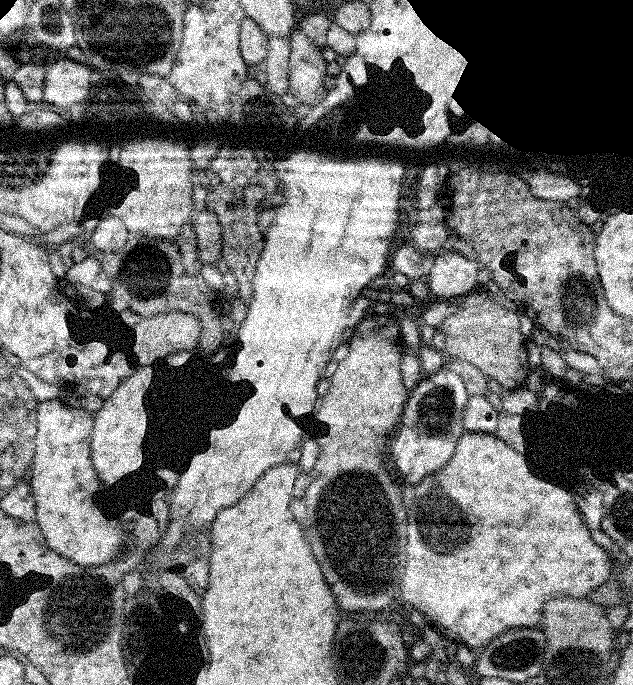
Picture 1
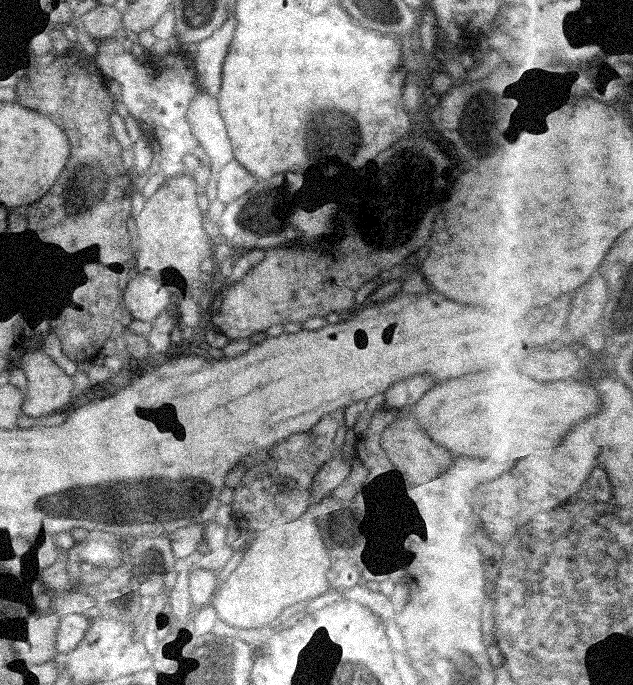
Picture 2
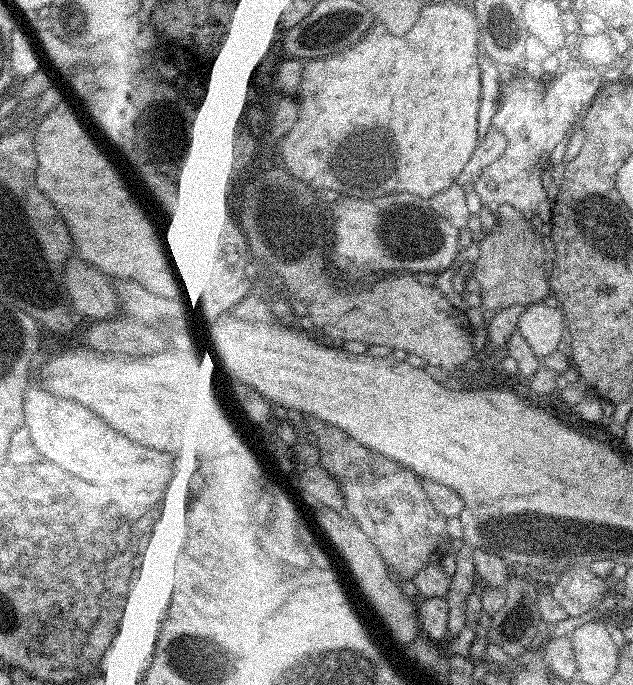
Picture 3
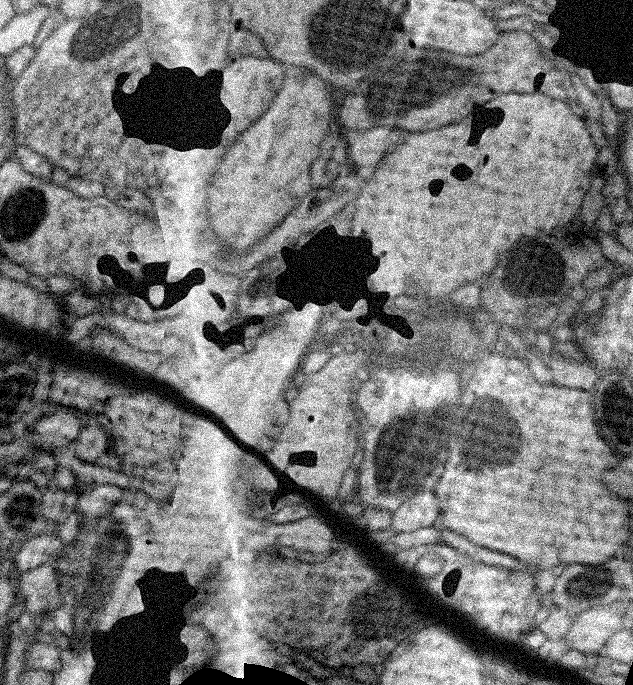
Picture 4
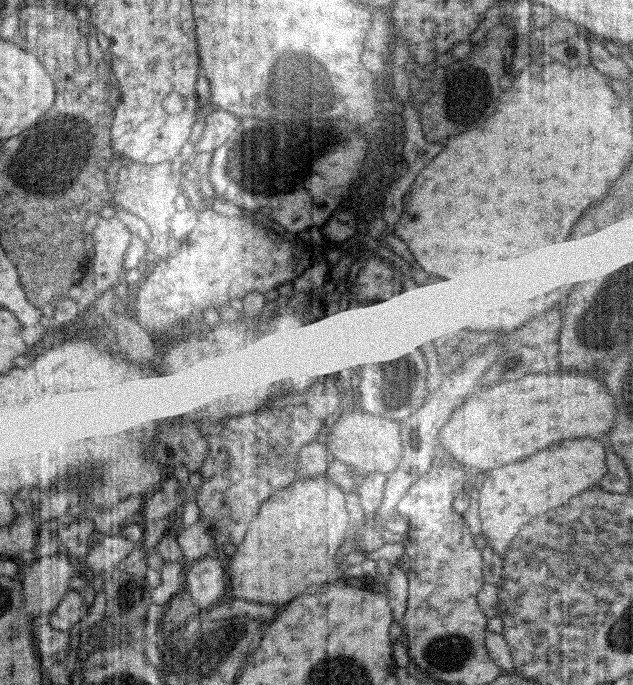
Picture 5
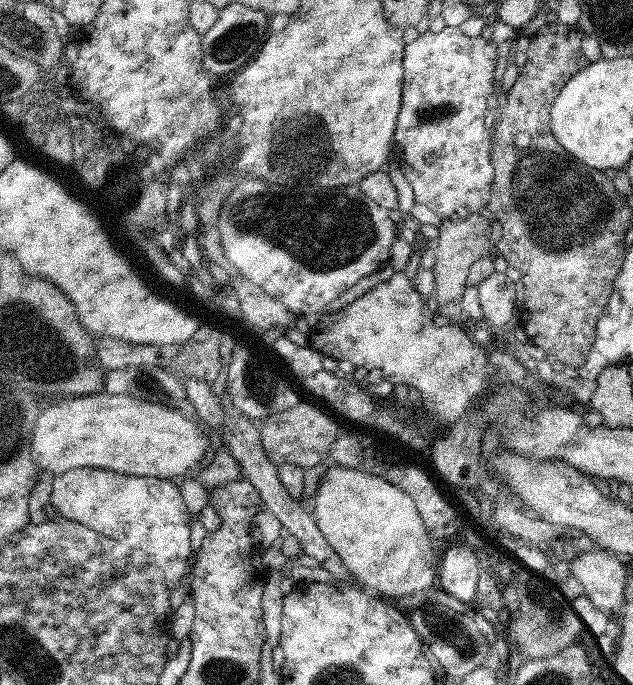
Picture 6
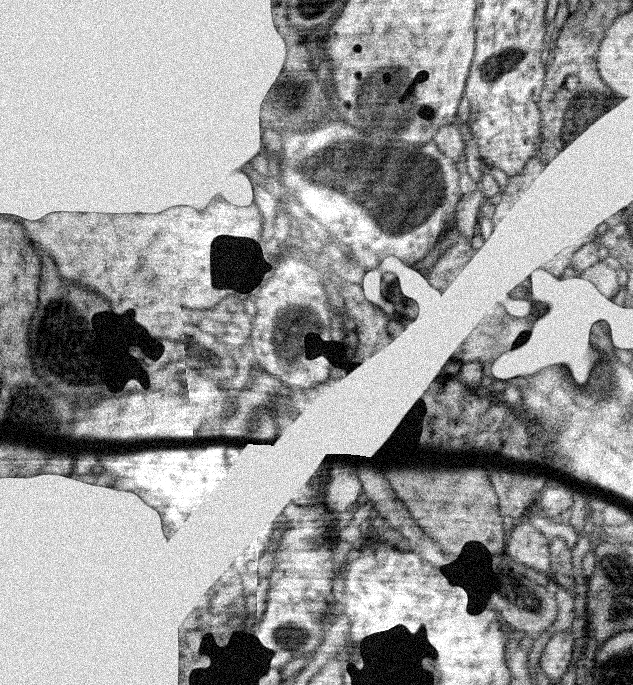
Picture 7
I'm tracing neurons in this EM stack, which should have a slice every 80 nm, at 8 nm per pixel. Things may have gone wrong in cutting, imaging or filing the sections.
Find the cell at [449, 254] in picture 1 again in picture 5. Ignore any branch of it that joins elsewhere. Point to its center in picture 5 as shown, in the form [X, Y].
[111, 239]

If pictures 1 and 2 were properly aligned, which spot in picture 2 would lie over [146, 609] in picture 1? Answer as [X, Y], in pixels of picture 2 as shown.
[622, 313]

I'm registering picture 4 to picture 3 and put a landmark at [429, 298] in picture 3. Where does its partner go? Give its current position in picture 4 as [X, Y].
[333, 472]

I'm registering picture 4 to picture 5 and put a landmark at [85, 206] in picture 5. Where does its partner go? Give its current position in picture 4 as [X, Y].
[338, 564]

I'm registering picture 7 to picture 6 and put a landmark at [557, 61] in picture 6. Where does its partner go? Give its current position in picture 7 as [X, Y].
[606, 3]

